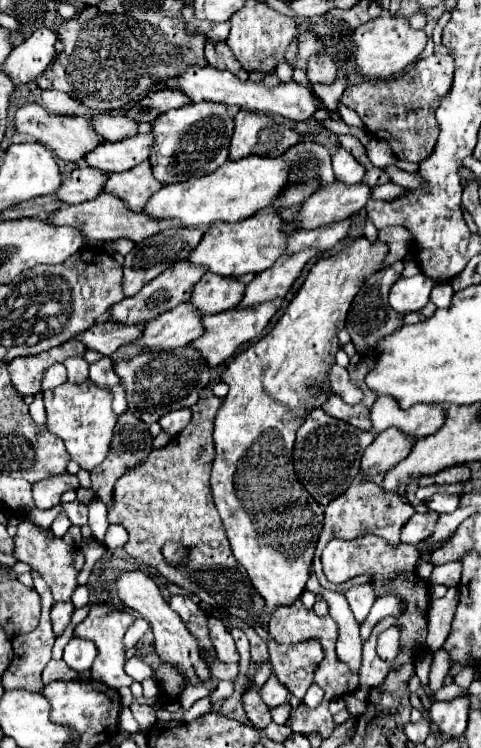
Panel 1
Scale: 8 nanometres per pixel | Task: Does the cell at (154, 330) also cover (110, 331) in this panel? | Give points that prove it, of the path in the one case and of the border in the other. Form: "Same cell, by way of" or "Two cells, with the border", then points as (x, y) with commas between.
Two cells, with the border (108, 357), (120, 346), (139, 339), (140, 334), (143, 333), (143, 325)

